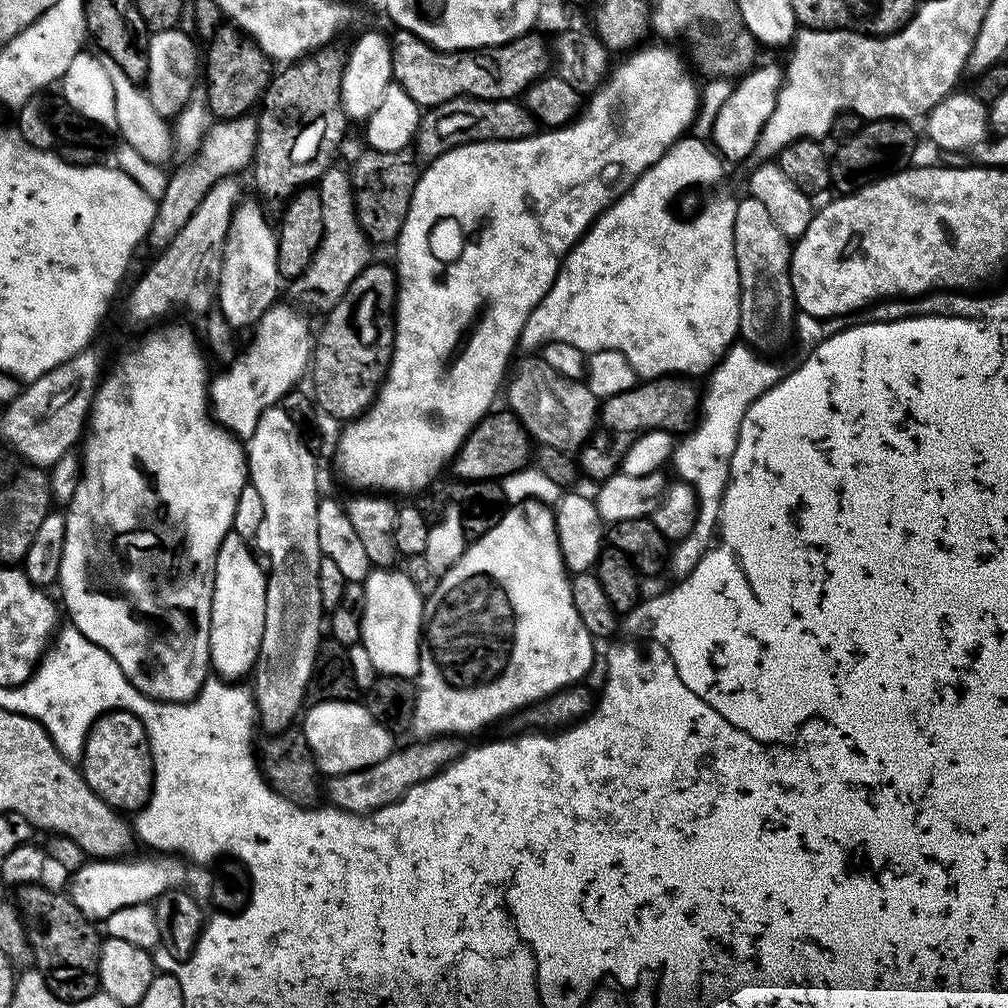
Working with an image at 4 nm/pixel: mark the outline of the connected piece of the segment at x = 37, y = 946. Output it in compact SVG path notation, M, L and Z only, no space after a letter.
M43 883L26 884L19 889L14 903L28 929L28 945L32 947L35 967L47 980L59 1000L75 1002L97 995L101 987L99 960L102 943L97 925L74 906L63 891L51 892Z

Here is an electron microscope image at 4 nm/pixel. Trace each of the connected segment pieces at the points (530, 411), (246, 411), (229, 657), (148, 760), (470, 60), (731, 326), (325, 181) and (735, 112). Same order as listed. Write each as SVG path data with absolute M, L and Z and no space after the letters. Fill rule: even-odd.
M528 364L507 385L512 412L541 445L576 450L588 443L598 424L598 398L587 383L559 376L554 366Z
M276 302L268 308L254 325L252 333L256 333L252 336L252 345L245 352L243 349L242 354L223 369L225 372L221 376L211 377L211 411L215 419L237 437L252 436L264 409L279 405L285 394L293 391L309 371L314 347L313 329L308 329L308 320L304 317L307 315L303 311L284 304Z
M234 530L228 532L226 538L222 538L222 546L218 546L218 558L214 562L208 659L215 675L221 678L247 677L255 669L262 630L266 626L268 577L265 565L256 561L257 553L252 553L248 544L249 541Z
M113 710L98 717L84 743L84 752L78 761L84 781L117 812L136 814L152 797L152 751L144 722L132 712Z
M403 30L391 37L392 79L414 98L421 109L427 110L459 96L487 100L511 100L527 92L535 80L550 68L550 52L535 34L527 34L496 47L477 51L436 51L414 33Z
M691 134L685 135L676 141L671 148L666 150L666 154L662 154L662 158L658 158L658 162L654 162L654 166L650 166L643 174L632 183L632 187L615 200L613 204L601 214L598 219L592 221L592 227L581 236L580 240L572 248L564 258L563 264L560 266L560 272L556 275L556 281L550 286L550 290L542 298L542 302L538 302L538 306L530 314L530 318L526 322L526 326L520 335L519 347L536 348L548 344L552 340L558 342L570 342L578 350L584 353L605 352L606 350L622 351L624 357L631 362L632 367L641 373L649 372L647 375L652 378L660 378L665 374L687 374L689 377L696 378L699 372L707 373L719 361L720 357L728 351L730 345L737 339L740 330L740 279L738 278L738 262L734 254L734 214L736 213L736 200L733 197L724 196L721 200L712 200L693 220L679 220L674 213L668 212L672 208L672 199L679 192L687 190L691 184L712 184L715 180L720 180L724 176L724 168L721 157L705 141L699 136ZM620 316L625 320L624 329L620 332ZM639 320L657 320L658 323L664 324L661 328L655 328L652 324L636 324Z
M327 168L318 181L318 191L322 198L322 242L308 269L289 283L292 285L288 288L287 299L297 300L292 302L301 309L313 308L319 314L326 314L340 301L342 294L346 294L350 282L362 274L367 264L373 263L374 248L356 217L356 194L349 169Z
M776 64L753 67L745 73L733 87L733 92L720 108L712 127L712 142L715 149L725 158L742 160L753 155L757 138L773 113L777 104L777 94L783 84L784 70Z

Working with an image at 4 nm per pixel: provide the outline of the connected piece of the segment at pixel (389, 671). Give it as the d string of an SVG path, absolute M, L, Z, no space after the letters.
M376 568L369 571L365 578L359 643L369 654L377 673L412 678L420 671L424 597L414 588L404 570L396 571L392 568Z

